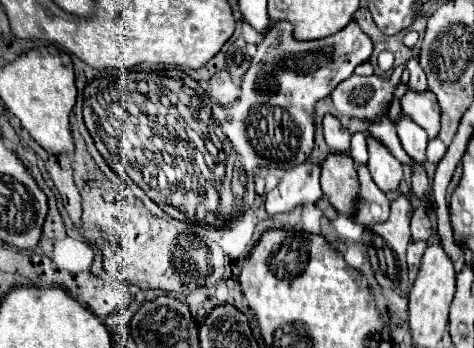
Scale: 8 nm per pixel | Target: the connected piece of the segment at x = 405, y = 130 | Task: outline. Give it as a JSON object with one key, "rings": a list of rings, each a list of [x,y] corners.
{"rings":[[[404,116],[396,124],[396,132],[398,132],[398,138],[400,138],[404,150],[408,152],[408,156],[412,160],[416,160],[418,164],[424,164],[426,162],[426,146],[428,146],[426,132],[422,132],[422,128],[418,128],[418,124],[414,124],[408,116]]]}

